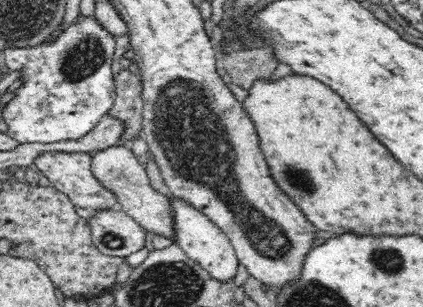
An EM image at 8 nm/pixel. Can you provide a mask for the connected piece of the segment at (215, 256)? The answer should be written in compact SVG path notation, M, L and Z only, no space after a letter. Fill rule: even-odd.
M173 195L169 196L169 201L173 209L173 228L176 232L174 242L187 253L189 258L209 271L217 281L233 281L239 262L230 238L207 215L189 205L189 202L184 202Z

